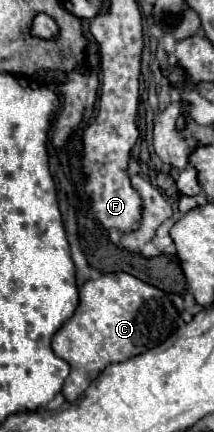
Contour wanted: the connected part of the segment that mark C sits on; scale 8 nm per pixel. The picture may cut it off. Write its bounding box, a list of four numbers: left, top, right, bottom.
[52,271,182,401]

